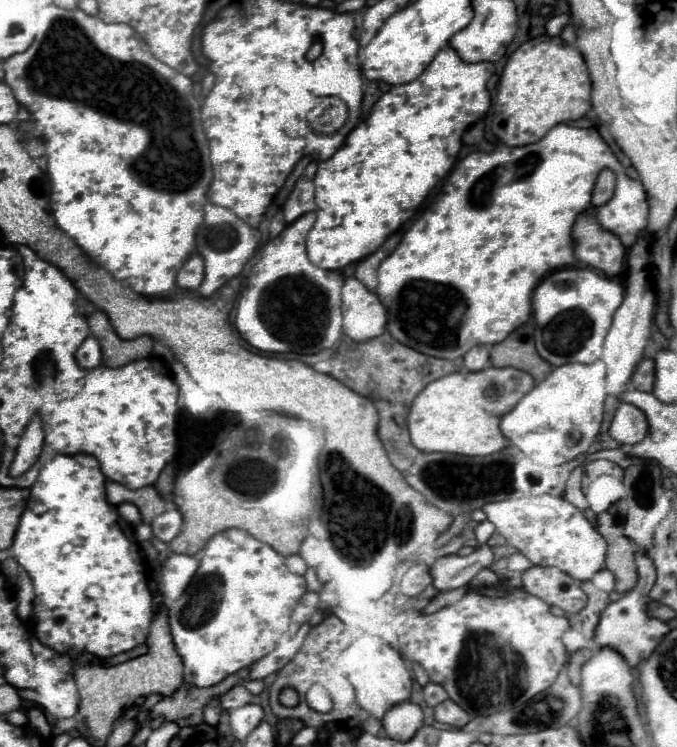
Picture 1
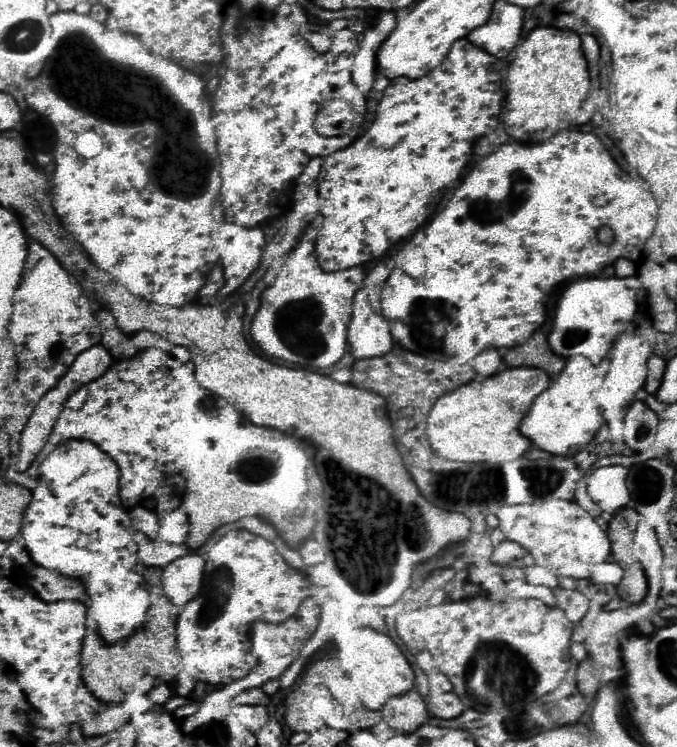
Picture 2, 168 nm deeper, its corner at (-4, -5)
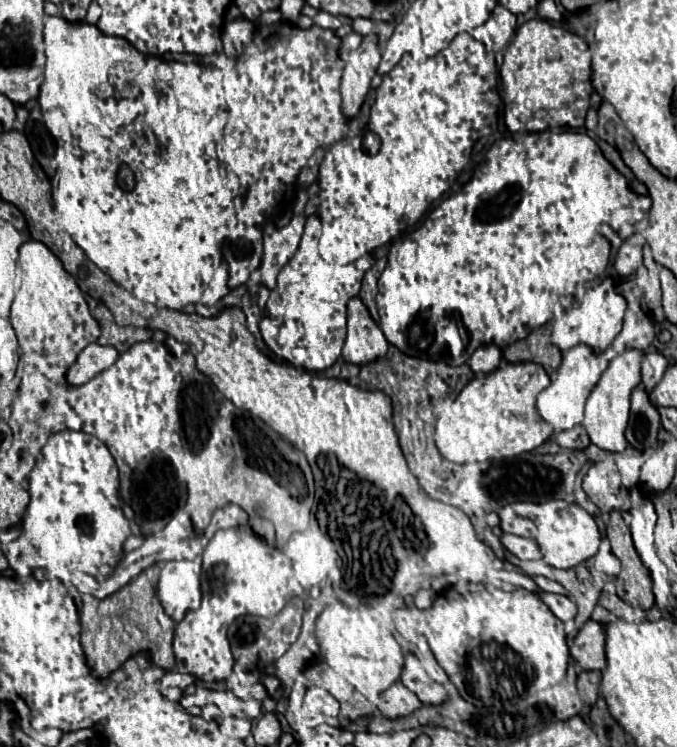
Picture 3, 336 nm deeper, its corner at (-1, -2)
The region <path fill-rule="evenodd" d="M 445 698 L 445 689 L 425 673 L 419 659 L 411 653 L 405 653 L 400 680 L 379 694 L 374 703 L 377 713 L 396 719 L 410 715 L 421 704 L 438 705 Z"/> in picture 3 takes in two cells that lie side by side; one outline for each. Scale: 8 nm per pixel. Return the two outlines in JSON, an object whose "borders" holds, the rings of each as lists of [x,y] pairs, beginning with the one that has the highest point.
{"borders":[[[[405,653],[400,680],[409,691],[417,695],[421,704],[438,705],[446,698],[445,689],[425,673],[419,659],[411,653]]],[[[401,680],[395,681],[386,691],[379,694],[374,703],[377,713],[391,719],[410,715],[418,707],[421,707],[421,701],[419,701],[417,695],[409,691],[401,683]]]]}

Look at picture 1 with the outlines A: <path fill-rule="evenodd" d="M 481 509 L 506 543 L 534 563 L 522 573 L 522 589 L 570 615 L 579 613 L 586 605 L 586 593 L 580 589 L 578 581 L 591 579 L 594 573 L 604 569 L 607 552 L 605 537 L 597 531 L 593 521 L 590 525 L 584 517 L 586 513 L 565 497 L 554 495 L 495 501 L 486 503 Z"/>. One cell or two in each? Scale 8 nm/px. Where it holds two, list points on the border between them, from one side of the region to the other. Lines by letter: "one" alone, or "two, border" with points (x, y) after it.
A: two, border (534, 566), (555, 566), (577, 581)

